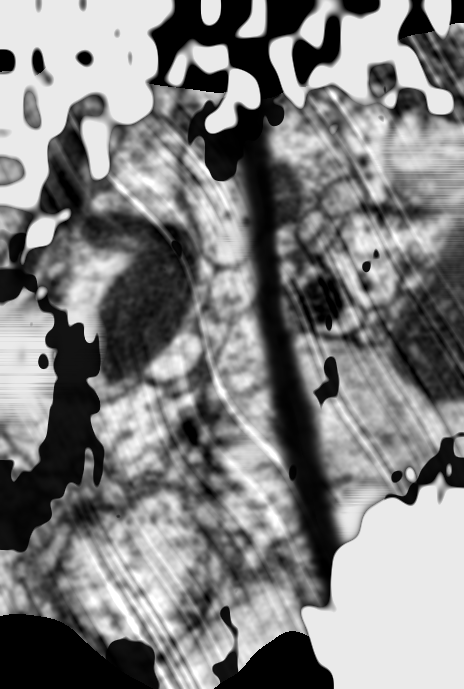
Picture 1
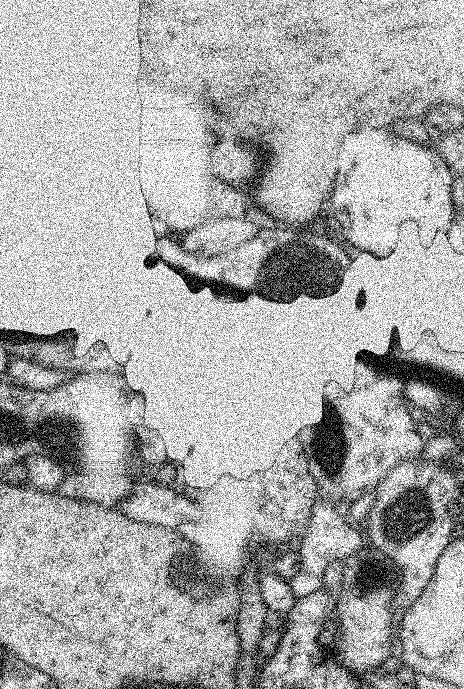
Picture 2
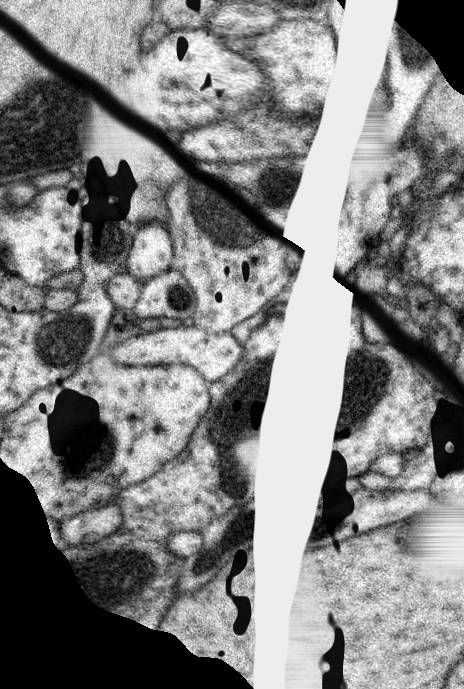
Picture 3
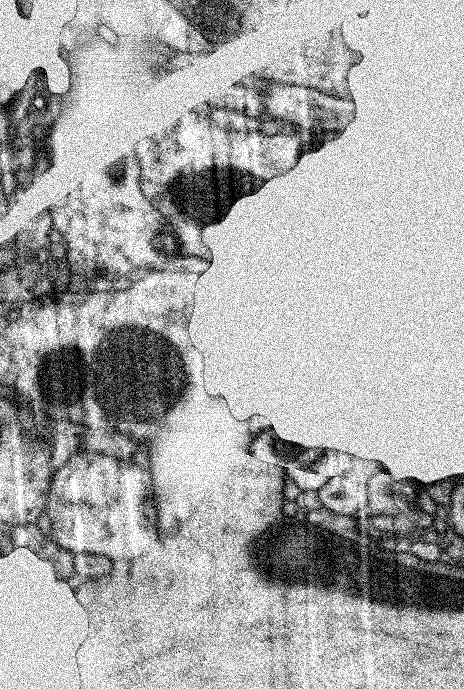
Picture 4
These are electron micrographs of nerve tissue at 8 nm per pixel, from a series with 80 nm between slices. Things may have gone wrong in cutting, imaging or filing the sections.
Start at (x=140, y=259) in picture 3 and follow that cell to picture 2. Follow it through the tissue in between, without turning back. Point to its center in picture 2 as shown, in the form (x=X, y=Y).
(x=210, y=238)

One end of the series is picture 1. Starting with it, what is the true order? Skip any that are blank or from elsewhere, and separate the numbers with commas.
1, 3, 4, 2

